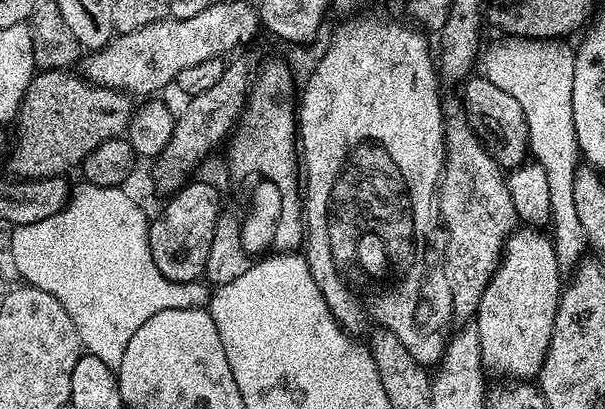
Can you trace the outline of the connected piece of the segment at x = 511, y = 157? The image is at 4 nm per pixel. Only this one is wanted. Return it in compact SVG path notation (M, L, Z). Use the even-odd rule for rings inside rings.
M470 75L465 78L466 86L462 89L462 109L470 129L478 140L485 145L486 150L493 155L494 160L509 171L523 164L528 157L527 141L529 131L526 129L526 121L523 108L520 107L511 95L496 87L484 75Z

